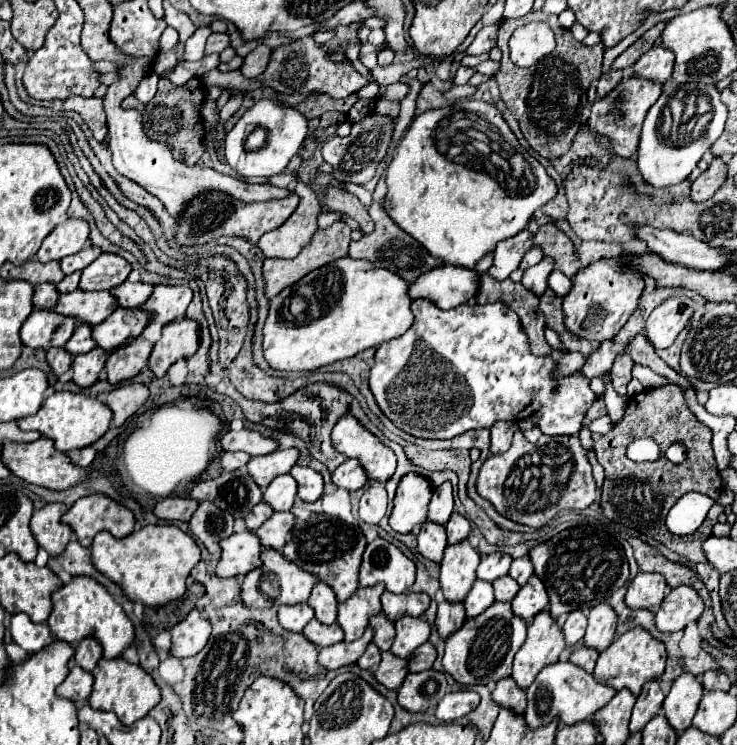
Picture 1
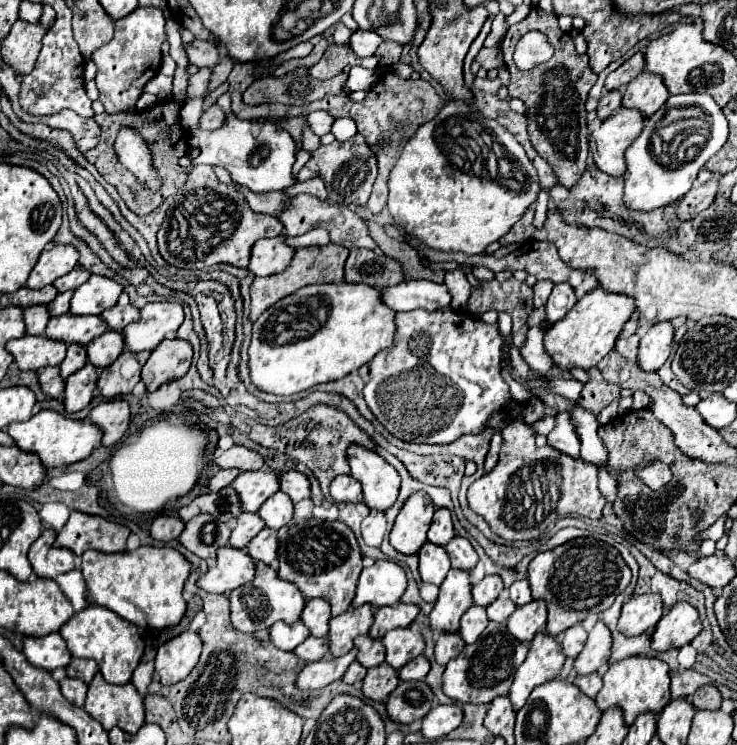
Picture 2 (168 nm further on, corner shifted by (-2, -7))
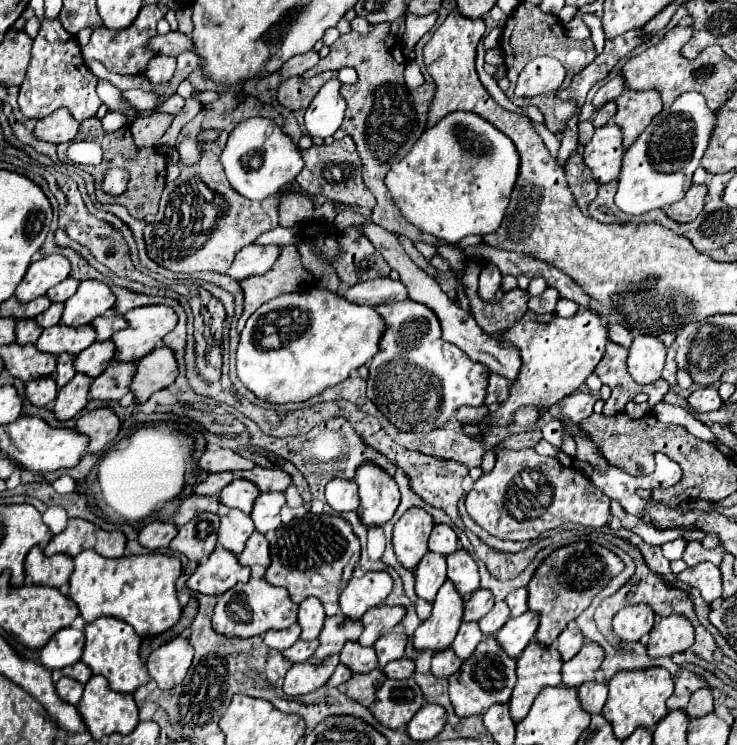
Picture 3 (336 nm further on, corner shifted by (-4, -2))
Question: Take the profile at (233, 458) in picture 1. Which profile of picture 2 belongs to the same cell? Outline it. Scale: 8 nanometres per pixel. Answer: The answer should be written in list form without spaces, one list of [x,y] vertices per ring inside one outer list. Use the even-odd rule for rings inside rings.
[[[220,469],[210,481],[208,481],[208,491],[220,491],[224,487],[228,487],[236,477],[238,477],[238,469]]]

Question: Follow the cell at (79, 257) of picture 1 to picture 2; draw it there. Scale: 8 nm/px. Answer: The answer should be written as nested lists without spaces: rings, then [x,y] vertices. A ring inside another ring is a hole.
[[[74,267],[74,271],[70,271],[68,275],[64,275],[64,277],[60,277],[56,283],[54,283],[54,287],[62,293],[62,291],[74,291],[74,289],[78,289],[86,279],[90,277],[90,273],[86,271],[86,269],[82,269],[82,267]]]

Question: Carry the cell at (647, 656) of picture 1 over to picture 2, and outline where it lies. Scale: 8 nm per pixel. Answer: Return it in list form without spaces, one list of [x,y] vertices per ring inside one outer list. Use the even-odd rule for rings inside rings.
[[[628,657],[622,659],[606,671],[604,689],[596,697],[596,705],[600,711],[610,707],[618,707],[624,715],[624,723],[632,725],[640,713],[660,713],[670,701],[670,677],[668,665],[656,657]]]

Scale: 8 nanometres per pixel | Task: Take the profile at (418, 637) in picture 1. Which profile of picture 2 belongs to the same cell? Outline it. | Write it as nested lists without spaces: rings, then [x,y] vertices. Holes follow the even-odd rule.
[[[416,627],[392,629],[382,637],[386,649],[386,663],[394,669],[404,667],[410,659],[418,657],[424,651],[424,639]]]

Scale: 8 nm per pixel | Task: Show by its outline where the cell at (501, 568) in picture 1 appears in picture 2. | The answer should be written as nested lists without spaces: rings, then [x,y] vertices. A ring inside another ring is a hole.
[[[488,575],[488,577],[482,579],[482,583],[478,583],[472,589],[472,601],[474,601],[474,605],[488,607],[492,601],[498,599],[498,595],[502,593],[502,589],[504,589],[502,579],[496,577],[496,575]]]

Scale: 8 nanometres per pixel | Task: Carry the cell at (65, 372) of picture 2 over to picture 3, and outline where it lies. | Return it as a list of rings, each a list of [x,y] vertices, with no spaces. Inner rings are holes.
[[[68,352],[58,354],[58,370],[56,370],[58,388],[62,388],[74,374],[76,374],[76,370],[74,370],[74,356],[68,354]]]

